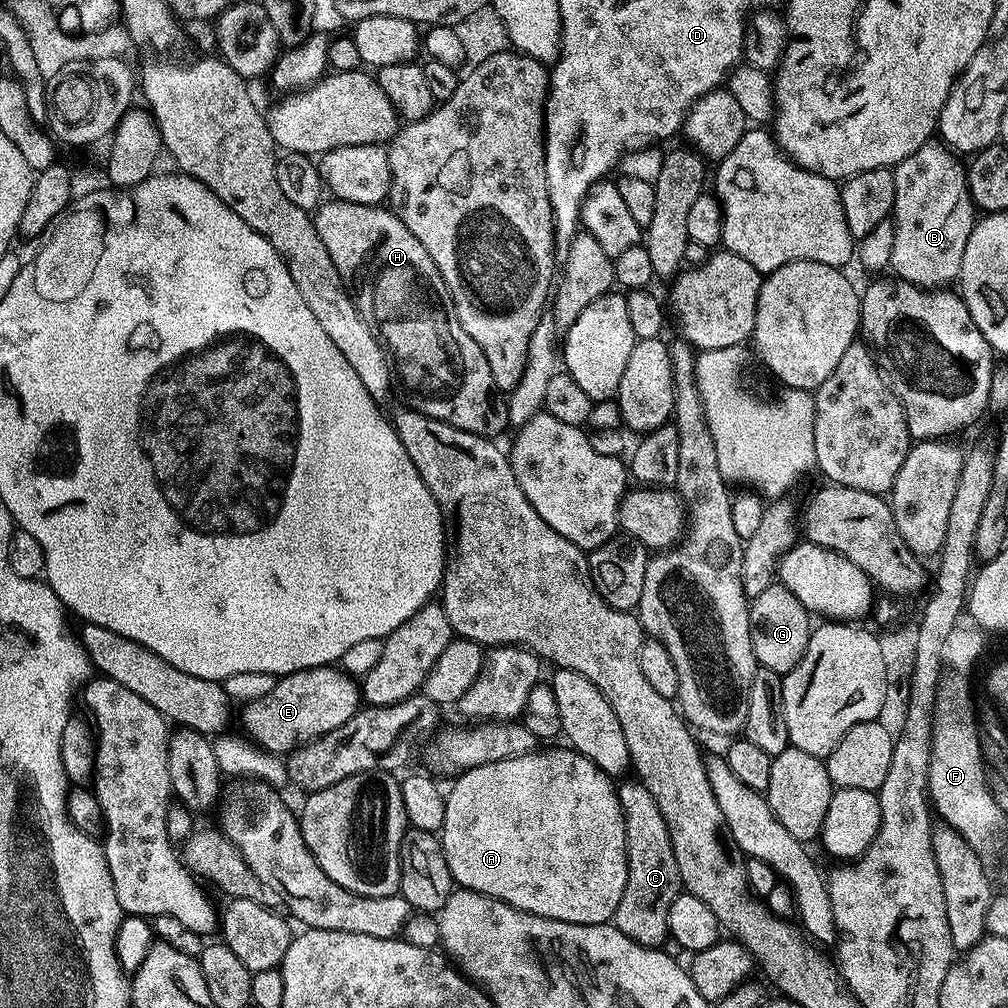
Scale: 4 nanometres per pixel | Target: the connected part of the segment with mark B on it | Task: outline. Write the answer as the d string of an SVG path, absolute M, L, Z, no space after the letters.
M943 142L923 144L910 158L906 158L894 168L894 206L891 221L894 230L894 254L891 271L899 279L916 284L919 288L940 290L957 279L962 266L962 254L966 254L966 242L978 219L978 209L972 203L968 189L966 164L957 153Z

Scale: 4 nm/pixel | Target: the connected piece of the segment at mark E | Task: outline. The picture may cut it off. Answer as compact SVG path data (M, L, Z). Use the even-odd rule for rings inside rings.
M339 667L307 668L301 672L291 672L289 676L281 676L265 696L252 700L244 708L244 728L248 731L247 739L257 748L277 754L291 753L292 749L326 734L330 730L338 730L342 722L350 722L350 718L362 707L362 688L348 676L339 672Z

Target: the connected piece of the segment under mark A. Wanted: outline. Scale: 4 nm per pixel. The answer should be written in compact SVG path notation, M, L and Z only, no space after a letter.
M556 746L545 747L548 748L545 752L529 750L525 756L515 756L509 760L466 768L455 777L456 781L453 782L452 789L449 787L444 797L446 818L443 828L438 833L440 845L444 847L446 866L450 866L452 879L461 889L486 894L490 898L506 902L511 908L571 924L607 924L611 921L614 910L618 910L618 902L622 902L622 894L626 890L628 877L626 826L620 805L620 793L613 777L607 776L598 766L594 766L590 758L586 758L571 746L552 747Z

